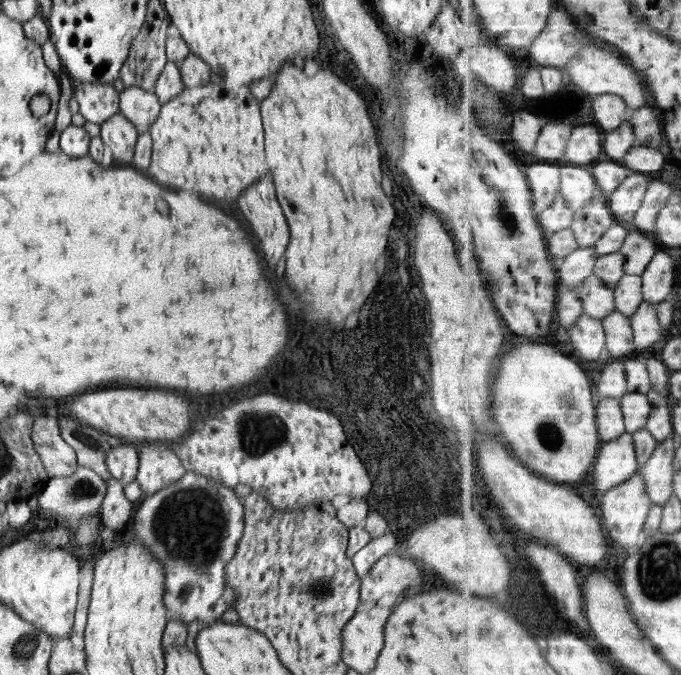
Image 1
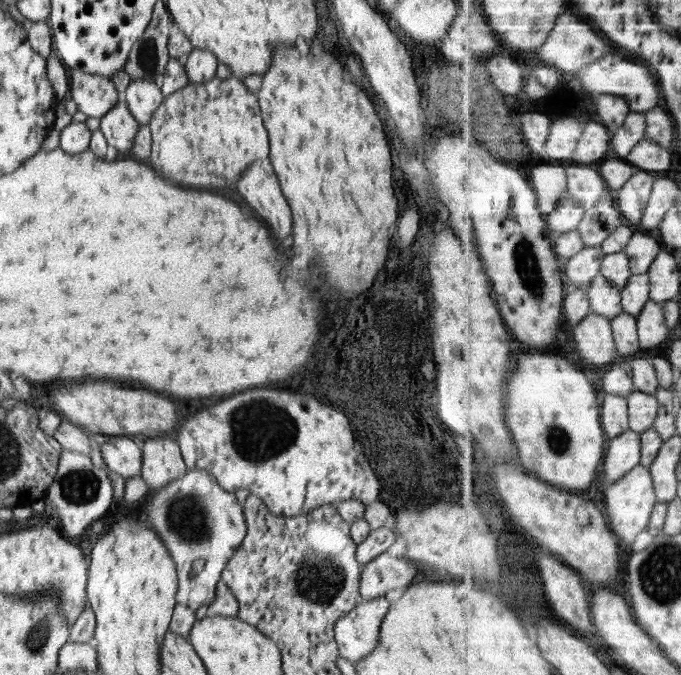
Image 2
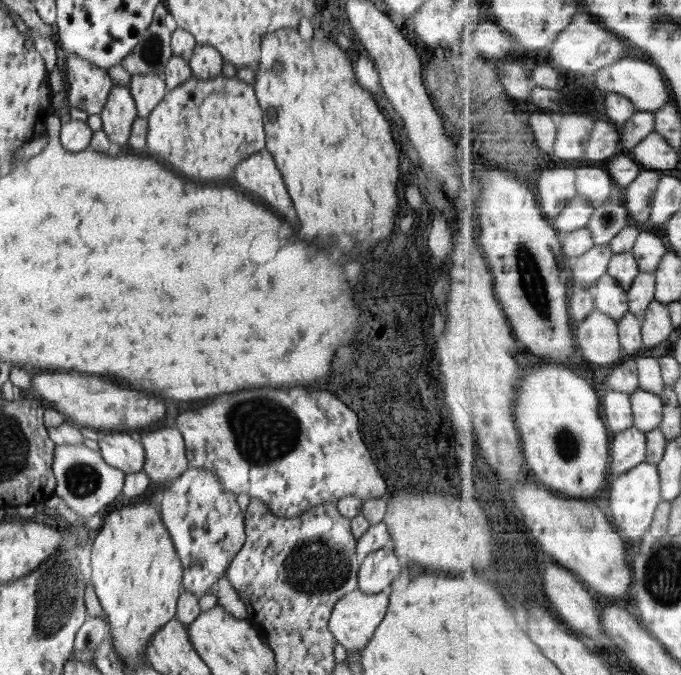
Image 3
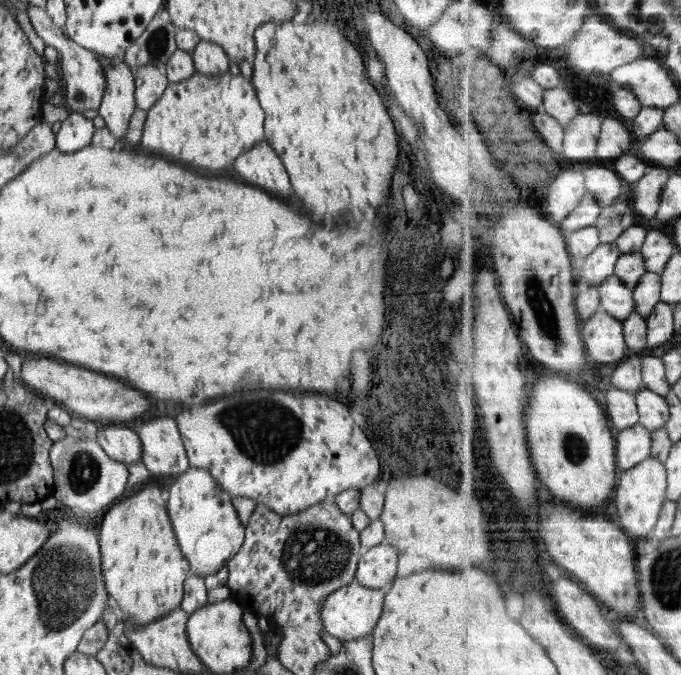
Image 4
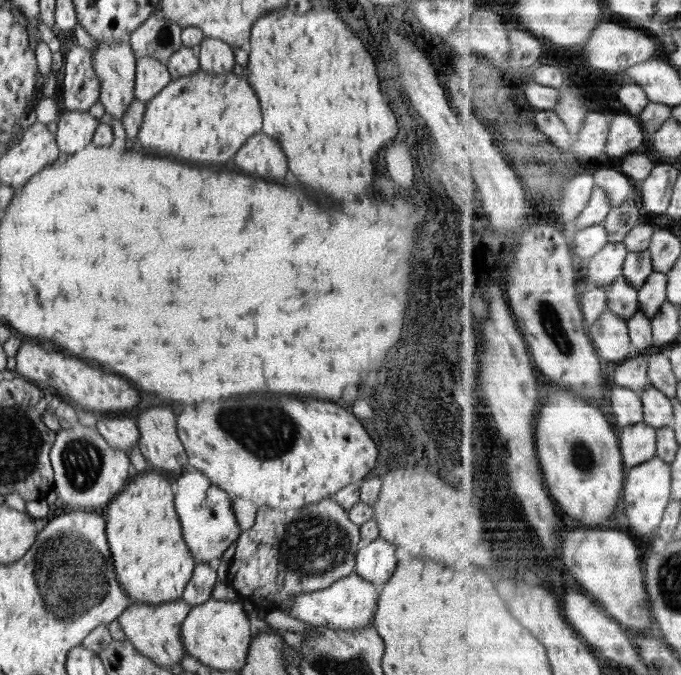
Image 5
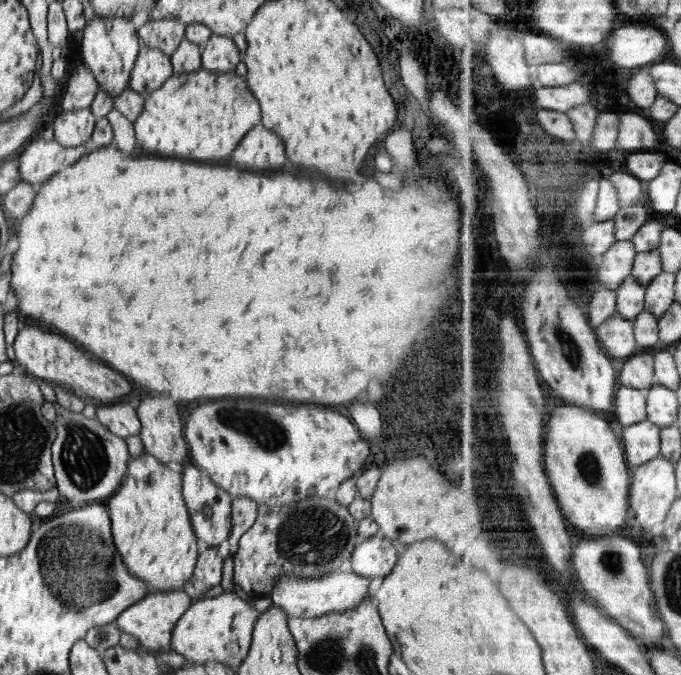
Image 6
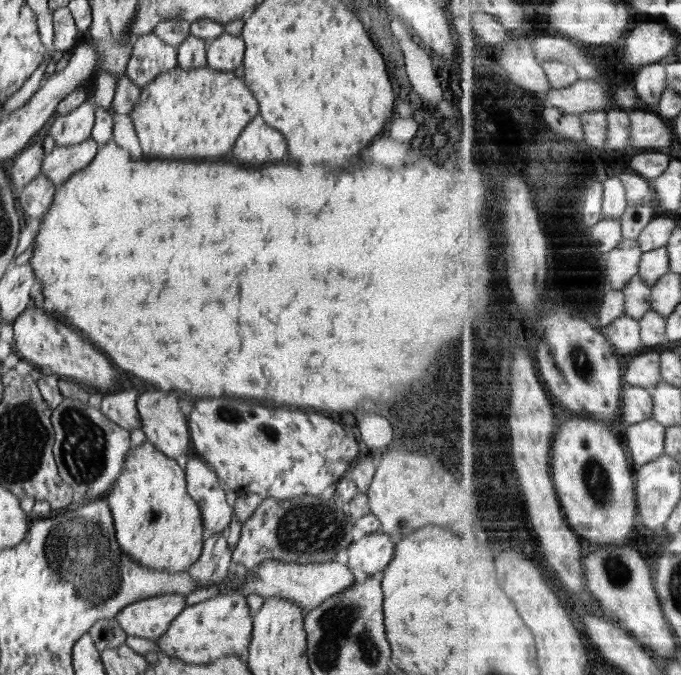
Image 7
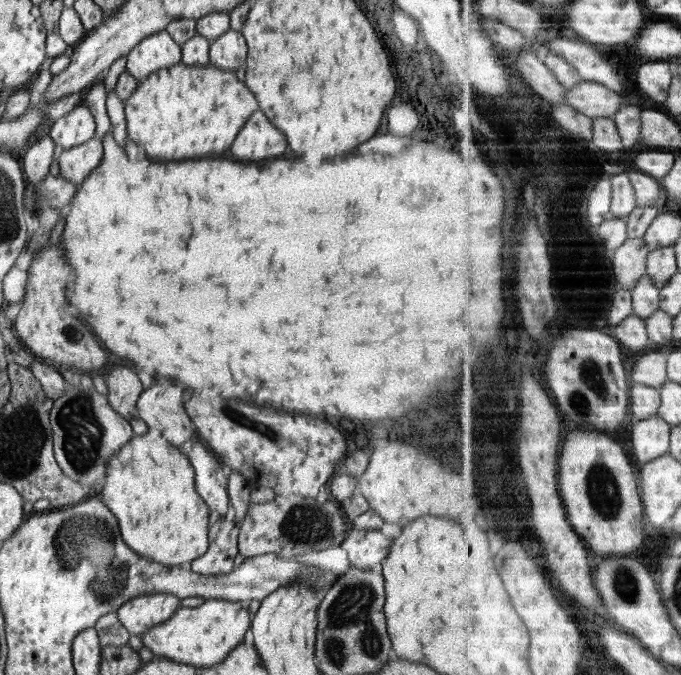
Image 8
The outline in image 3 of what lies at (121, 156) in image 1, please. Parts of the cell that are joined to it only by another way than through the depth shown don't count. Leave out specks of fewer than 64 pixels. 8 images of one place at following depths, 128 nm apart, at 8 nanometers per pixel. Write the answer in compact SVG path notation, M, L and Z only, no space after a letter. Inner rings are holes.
M113 84L101 112L102 131L115 148L128 142L137 117L135 100L126 85Z

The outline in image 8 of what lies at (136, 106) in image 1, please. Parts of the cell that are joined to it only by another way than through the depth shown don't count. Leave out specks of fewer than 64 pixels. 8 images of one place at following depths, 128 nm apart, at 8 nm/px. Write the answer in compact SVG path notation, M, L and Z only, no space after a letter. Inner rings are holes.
M166 31L148 36L141 40L126 56L128 71L138 81L149 74L181 63L182 50Z

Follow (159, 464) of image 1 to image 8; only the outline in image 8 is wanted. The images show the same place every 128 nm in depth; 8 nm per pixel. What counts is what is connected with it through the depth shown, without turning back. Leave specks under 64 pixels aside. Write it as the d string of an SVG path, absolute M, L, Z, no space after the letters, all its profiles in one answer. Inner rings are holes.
M162 380L160 384L144 390L137 400L137 414L150 431L160 432L165 440L180 447L196 434L195 423L182 402L182 388Z

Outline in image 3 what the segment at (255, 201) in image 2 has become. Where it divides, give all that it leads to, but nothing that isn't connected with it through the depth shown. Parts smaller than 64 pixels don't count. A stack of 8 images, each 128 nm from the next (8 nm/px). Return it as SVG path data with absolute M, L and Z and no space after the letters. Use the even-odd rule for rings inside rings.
M266 147L252 154L252 158L246 158L244 162L240 162L240 166L236 166L234 180L240 186L244 186L248 192L252 190L252 194L258 196L262 202L266 202L274 212L286 214L284 220L298 222L292 200L282 182L282 174L278 172Z

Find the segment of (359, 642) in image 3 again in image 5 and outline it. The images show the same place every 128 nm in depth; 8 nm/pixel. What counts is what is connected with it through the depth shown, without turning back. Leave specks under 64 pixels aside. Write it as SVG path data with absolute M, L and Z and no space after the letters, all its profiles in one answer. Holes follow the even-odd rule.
M352 571L328 588L311 593L300 593L291 598L289 602L289 614L298 620L308 622L311 625L320 625L333 629L354 630L370 625L375 616L378 595L382 586L373 585L364 580L358 573Z

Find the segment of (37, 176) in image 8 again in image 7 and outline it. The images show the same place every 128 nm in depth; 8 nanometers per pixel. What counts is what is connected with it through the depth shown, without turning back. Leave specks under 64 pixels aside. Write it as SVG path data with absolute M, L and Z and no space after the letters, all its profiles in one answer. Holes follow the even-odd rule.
M34 144L14 157L12 168L8 170L14 193L17 193L20 188L24 188L28 182L41 173L43 156L42 146Z

